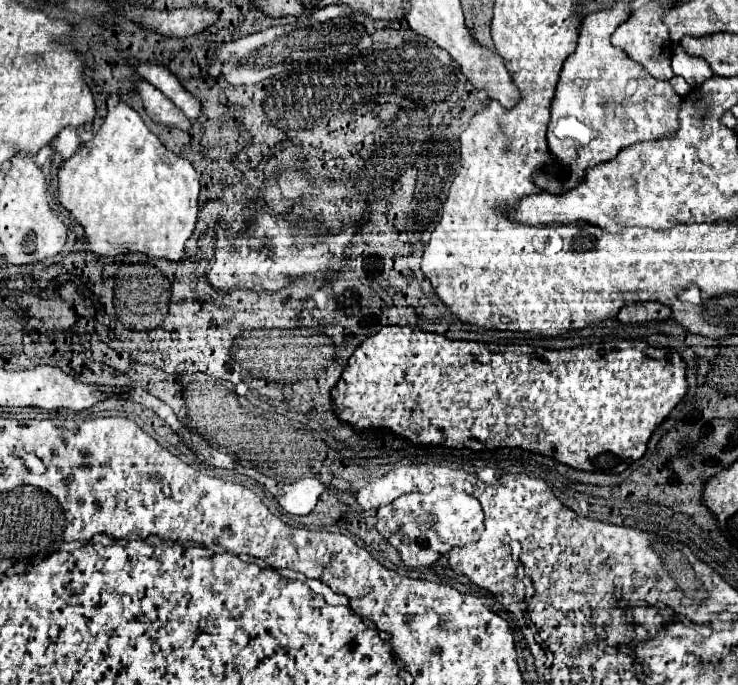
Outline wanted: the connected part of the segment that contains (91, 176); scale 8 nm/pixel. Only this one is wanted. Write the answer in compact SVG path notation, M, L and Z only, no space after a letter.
M112 95L108 99L108 115L100 127L100 131L94 135L94 139L86 145L82 145L74 157L70 157L62 167L60 167L60 173L58 173L58 201L64 209L68 209L74 219L84 227L84 233L88 237L88 245L90 245L90 251L98 257L108 257L108 259L114 259L114 257L120 257L120 255L128 255L128 253L142 253L144 257L148 259L166 259L166 261L178 261L184 253L184 243L192 237L192 231L194 231L194 225L196 225L196 213L198 213L198 193L200 193L200 175L194 171L192 163L186 161L186 159L180 159L178 155L174 155L172 151L168 151L160 139L148 131L148 127L144 125L144 121L140 119L140 115L130 109L118 95Z

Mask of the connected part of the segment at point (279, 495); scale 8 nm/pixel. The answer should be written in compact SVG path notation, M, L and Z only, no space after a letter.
M250 469L248 475L254 477L260 485L264 485L266 491L270 491L280 503L280 507L290 515L308 515L316 507L320 495L328 489L318 479L300 479L294 483L280 483L254 469Z

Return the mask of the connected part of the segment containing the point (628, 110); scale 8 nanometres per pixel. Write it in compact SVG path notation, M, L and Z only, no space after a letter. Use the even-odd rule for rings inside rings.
M618 1L612 11L588 15L584 19L588 23L582 23L580 27L578 47L574 55L566 59L562 69L548 125L548 149L552 157L556 157L552 165L554 173L562 167L568 175L566 181L558 181L548 169L546 173L538 173L538 185L542 185L542 191L562 195L582 181L588 167L614 159L620 149L634 145L636 141L672 137L678 131L680 97L670 83L650 77L638 63L628 59L622 49L610 43L614 29L628 19L626 7L628 1ZM576 79L582 79L582 85L576 85Z

